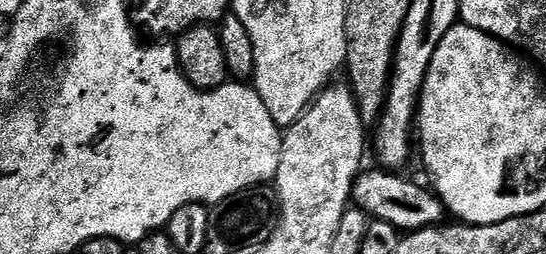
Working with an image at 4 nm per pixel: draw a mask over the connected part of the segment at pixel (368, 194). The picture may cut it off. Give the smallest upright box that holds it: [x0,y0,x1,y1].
[353,168,448,232]

